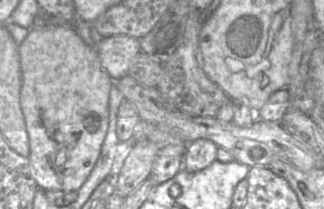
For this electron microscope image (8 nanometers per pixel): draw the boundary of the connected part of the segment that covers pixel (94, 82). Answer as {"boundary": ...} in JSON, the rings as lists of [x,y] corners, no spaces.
{"boundary":[[[37,23],[18,47],[31,174],[39,190],[77,192],[99,158],[114,81],[103,69],[96,47],[82,40],[74,24]]]}

